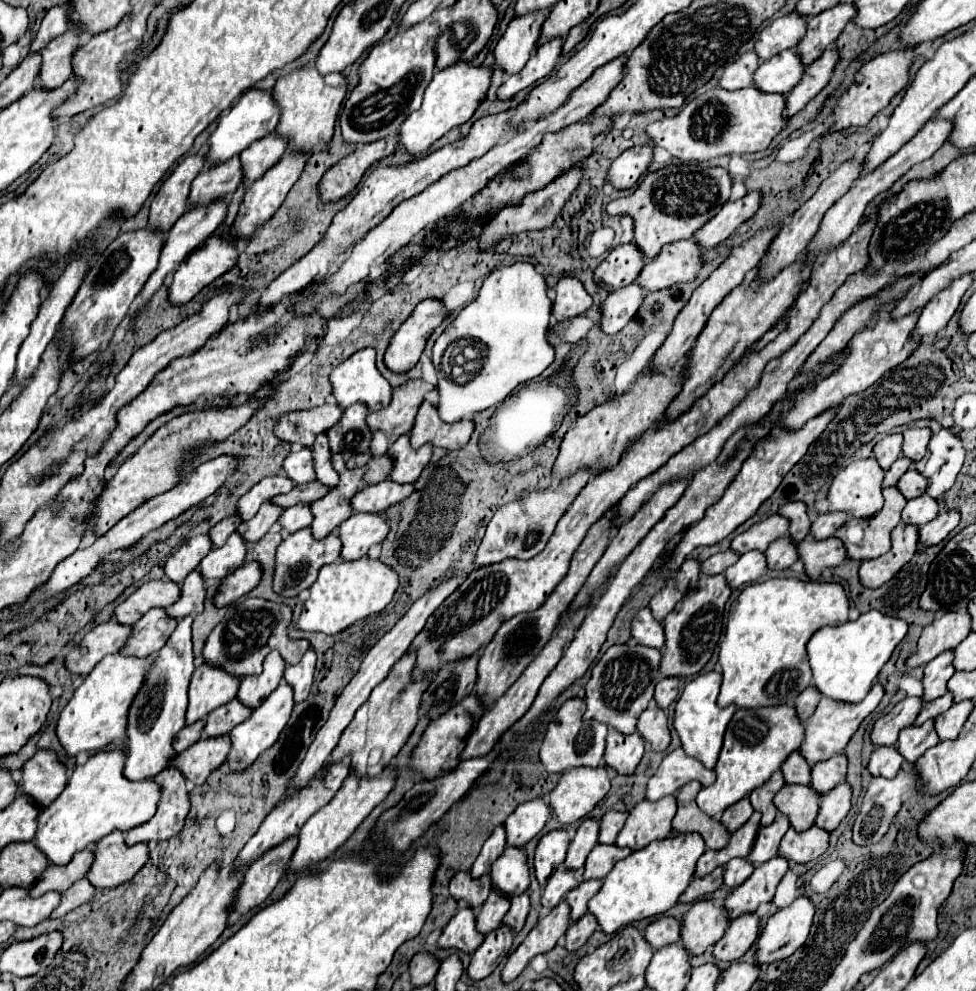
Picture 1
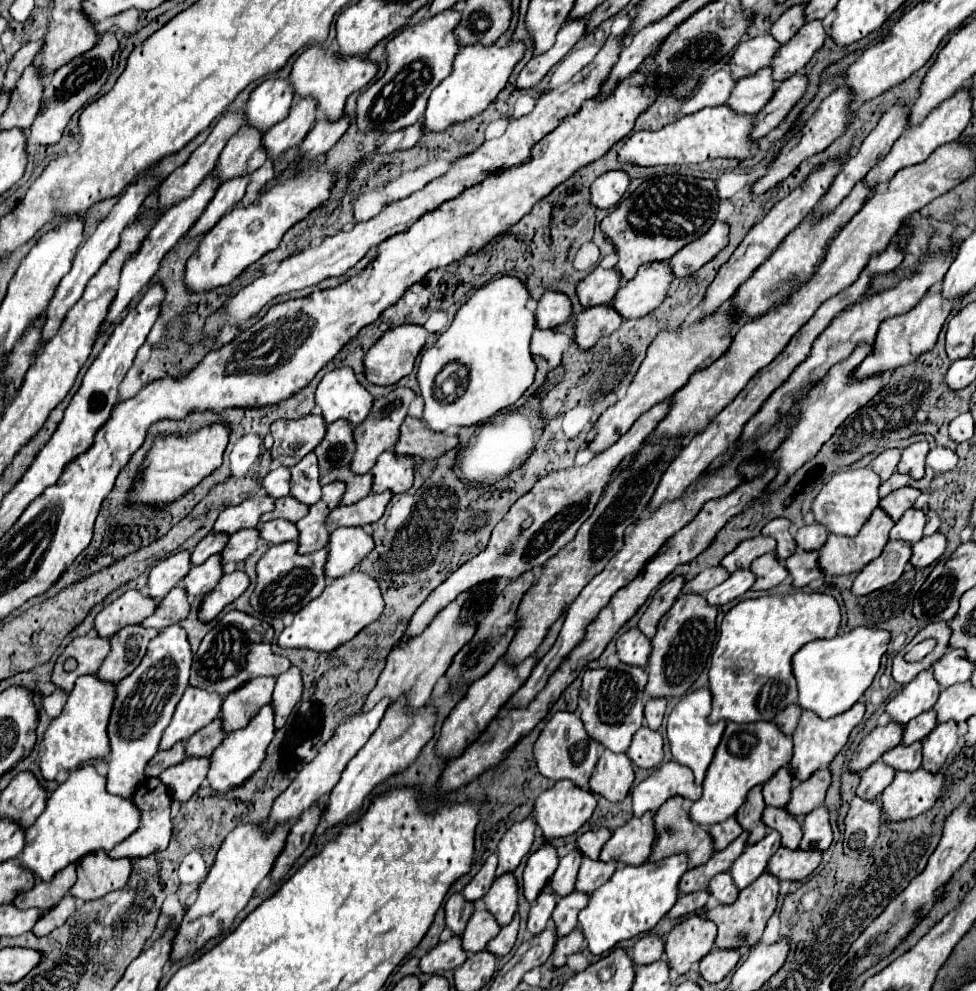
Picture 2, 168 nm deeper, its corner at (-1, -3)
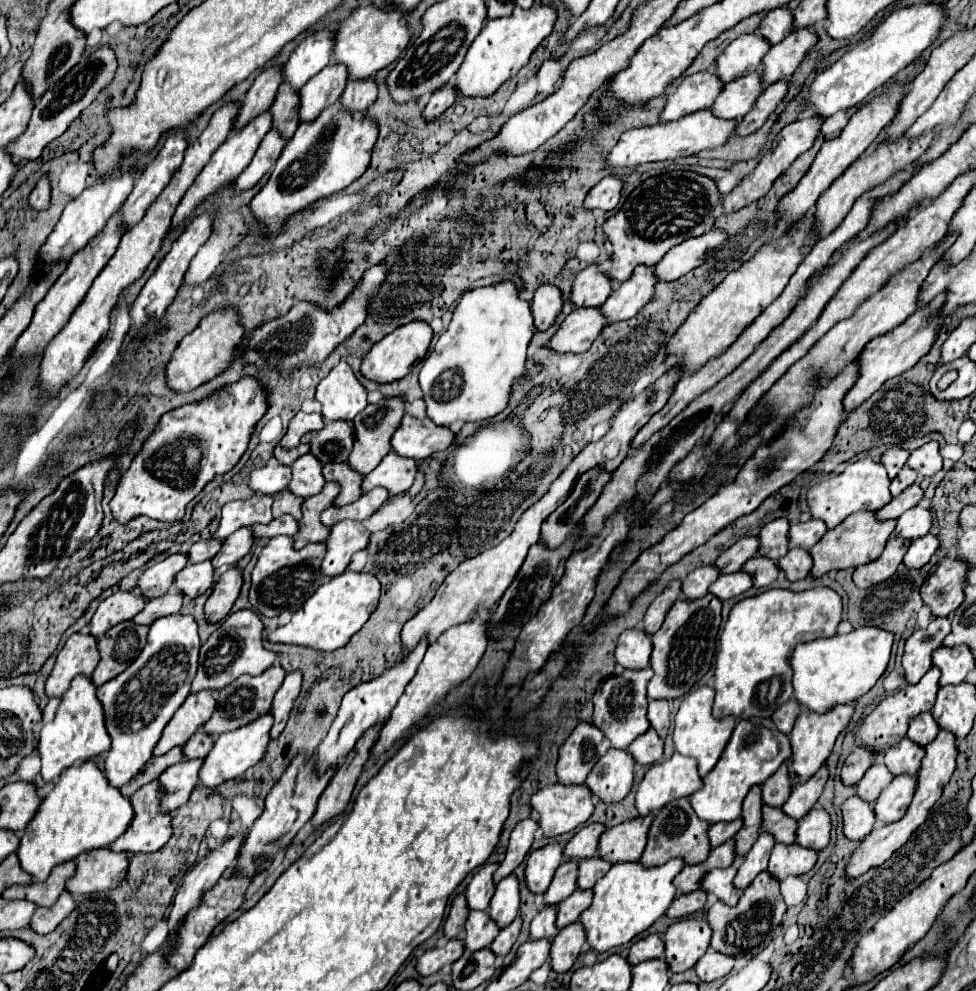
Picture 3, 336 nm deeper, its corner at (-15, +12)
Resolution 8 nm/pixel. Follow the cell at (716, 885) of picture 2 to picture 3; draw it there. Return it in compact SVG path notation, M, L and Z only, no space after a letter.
M726 867L726 869L712 869L704 875L700 887L706 893L714 893L722 903L734 907L740 899L740 891L732 887L732 879L736 875L736 867Z

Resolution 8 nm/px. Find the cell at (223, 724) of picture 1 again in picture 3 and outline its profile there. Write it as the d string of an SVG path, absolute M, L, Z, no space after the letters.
M196 731L182 747L182 755L184 759L204 759L210 749L212 749L212 737L206 735L204 731Z

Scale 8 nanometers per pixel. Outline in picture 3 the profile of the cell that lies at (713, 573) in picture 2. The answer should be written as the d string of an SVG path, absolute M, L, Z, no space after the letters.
M712 565L706 567L698 567L692 573L688 573L688 577L682 581L682 597L686 601L694 601L700 599L708 593L708 587L712 581L718 579L718 569Z

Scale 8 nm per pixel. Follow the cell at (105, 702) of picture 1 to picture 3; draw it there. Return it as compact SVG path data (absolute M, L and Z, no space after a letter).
M80 675L72 679L72 685L68 691L62 695L56 717L46 723L40 731L40 741L38 741L38 753L42 757L42 779L52 781L56 779L62 771L76 763L84 763L110 747L110 737L104 727L104 713L102 705L96 699L96 685Z

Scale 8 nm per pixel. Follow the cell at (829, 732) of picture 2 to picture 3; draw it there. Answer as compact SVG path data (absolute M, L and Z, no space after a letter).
M838 705L834 707L832 711L824 713L824 715L818 715L818 713L812 713L808 709L802 709L796 723L794 723L794 729L790 731L790 745L792 745L792 755L788 759L788 775L794 783L804 783L808 781L822 765L824 761L828 759L832 747L834 747L834 741L836 737L840 735L840 731L848 725L850 721L850 715L852 715L852 705Z

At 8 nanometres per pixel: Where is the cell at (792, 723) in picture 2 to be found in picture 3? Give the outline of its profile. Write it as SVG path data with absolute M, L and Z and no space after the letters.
M790 699L784 705L780 705L780 709L776 709L776 713L772 713L772 721L774 721L776 729L780 729L780 733L790 733L798 713L800 713L800 705L794 699Z

